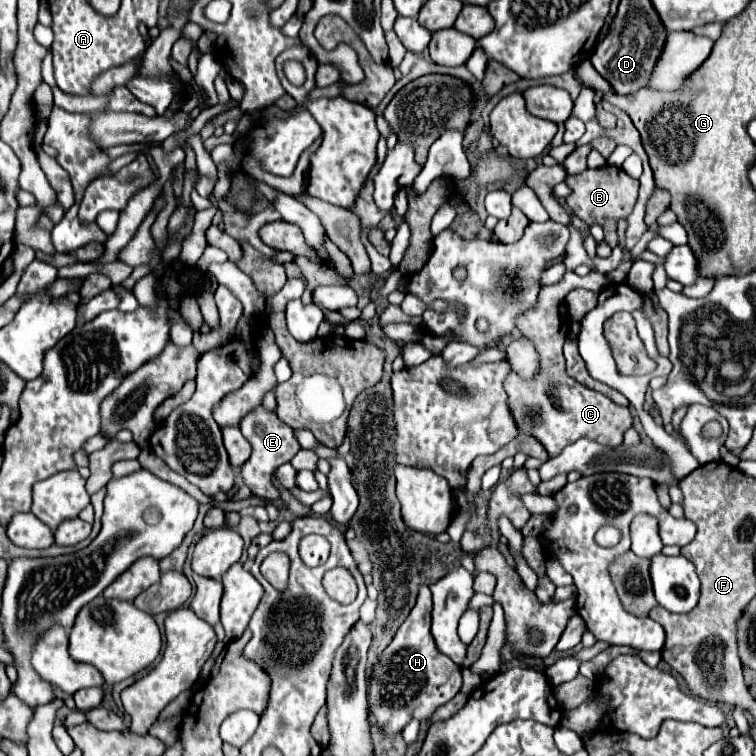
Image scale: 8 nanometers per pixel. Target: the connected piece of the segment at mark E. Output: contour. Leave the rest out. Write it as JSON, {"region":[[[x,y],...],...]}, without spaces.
{"region":[[[262,404],[256,406],[254,410],[250,410],[240,420],[240,430],[242,430],[244,438],[252,444],[252,456],[242,466],[242,478],[244,478],[246,486],[252,490],[252,496],[256,496],[256,498],[262,498],[262,500],[278,500],[280,498],[280,492],[272,484],[272,472],[280,464],[290,462],[292,456],[300,450],[298,440],[294,436],[294,430],[290,426],[286,426],[282,420],[278,420],[276,414],[272,410],[266,410]]]}

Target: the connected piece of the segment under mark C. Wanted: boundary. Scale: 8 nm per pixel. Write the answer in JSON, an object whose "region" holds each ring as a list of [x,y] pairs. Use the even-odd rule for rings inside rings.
{"region":[[[566,272],[562,282],[542,286],[538,306],[530,310],[530,314],[522,314],[522,318],[518,318],[518,330],[524,338],[528,338],[534,344],[538,352],[540,370],[538,376],[530,380],[518,378],[518,374],[510,370],[510,374],[504,380],[508,408],[514,422],[518,424],[518,430],[534,436],[550,456],[558,456],[568,444],[580,438],[590,438],[606,446],[620,446],[624,432],[632,426],[632,414],[626,406],[614,404],[608,396],[582,386],[566,374],[566,360],[562,354],[562,344],[570,332],[568,326],[572,322],[564,302],[566,294],[574,288],[588,288],[592,292],[600,292],[608,284],[610,280],[600,272],[590,272],[584,278],[580,278],[574,272]]]}

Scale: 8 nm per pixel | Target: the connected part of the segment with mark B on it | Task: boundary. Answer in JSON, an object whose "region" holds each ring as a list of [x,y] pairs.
{"region":[[[604,166],[604,168],[598,168],[598,170],[584,170],[578,176],[568,176],[566,184],[572,190],[570,196],[566,198],[566,204],[570,206],[570,210],[578,218],[582,218],[589,227],[594,222],[602,224],[602,228],[604,228],[604,240],[610,244],[610,248],[616,248],[620,244],[618,230],[616,230],[618,220],[626,218],[632,212],[632,208],[636,204],[636,198],[638,198],[638,186],[640,186],[640,182],[634,180],[634,178],[630,178],[622,168]]]}

